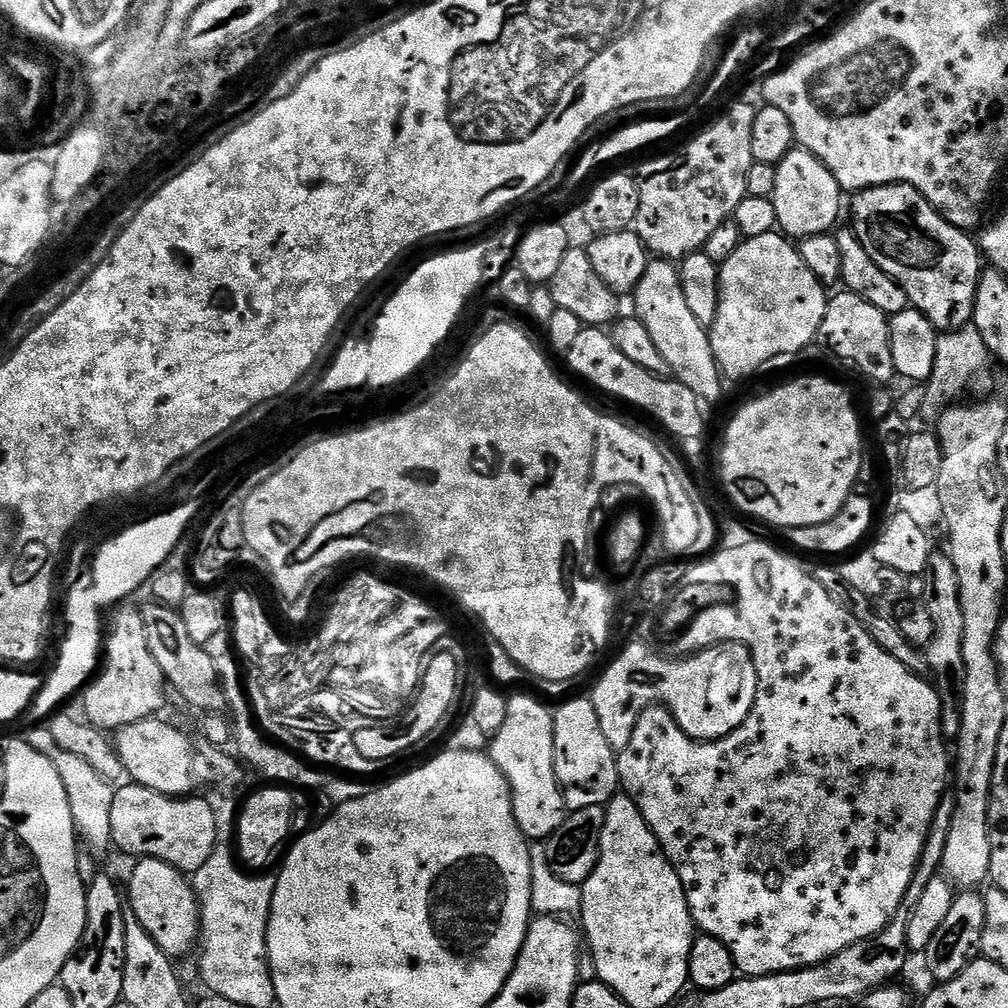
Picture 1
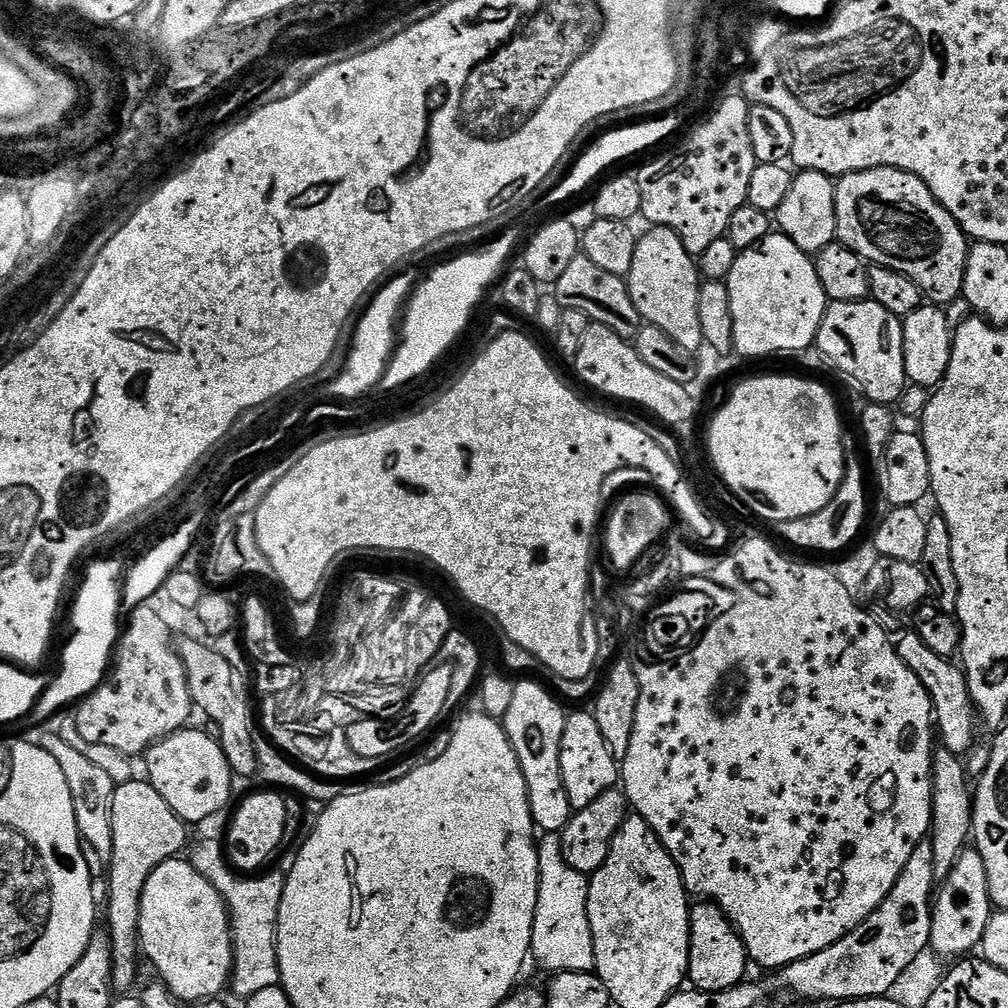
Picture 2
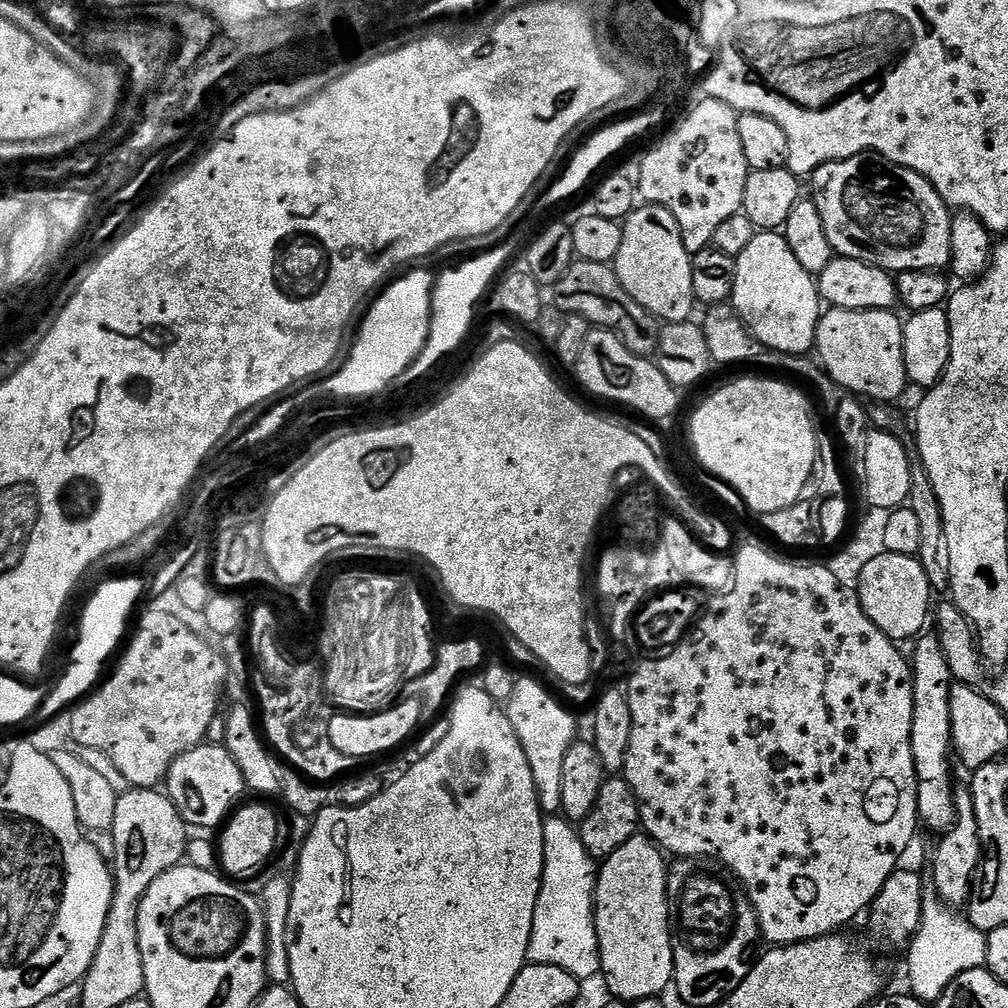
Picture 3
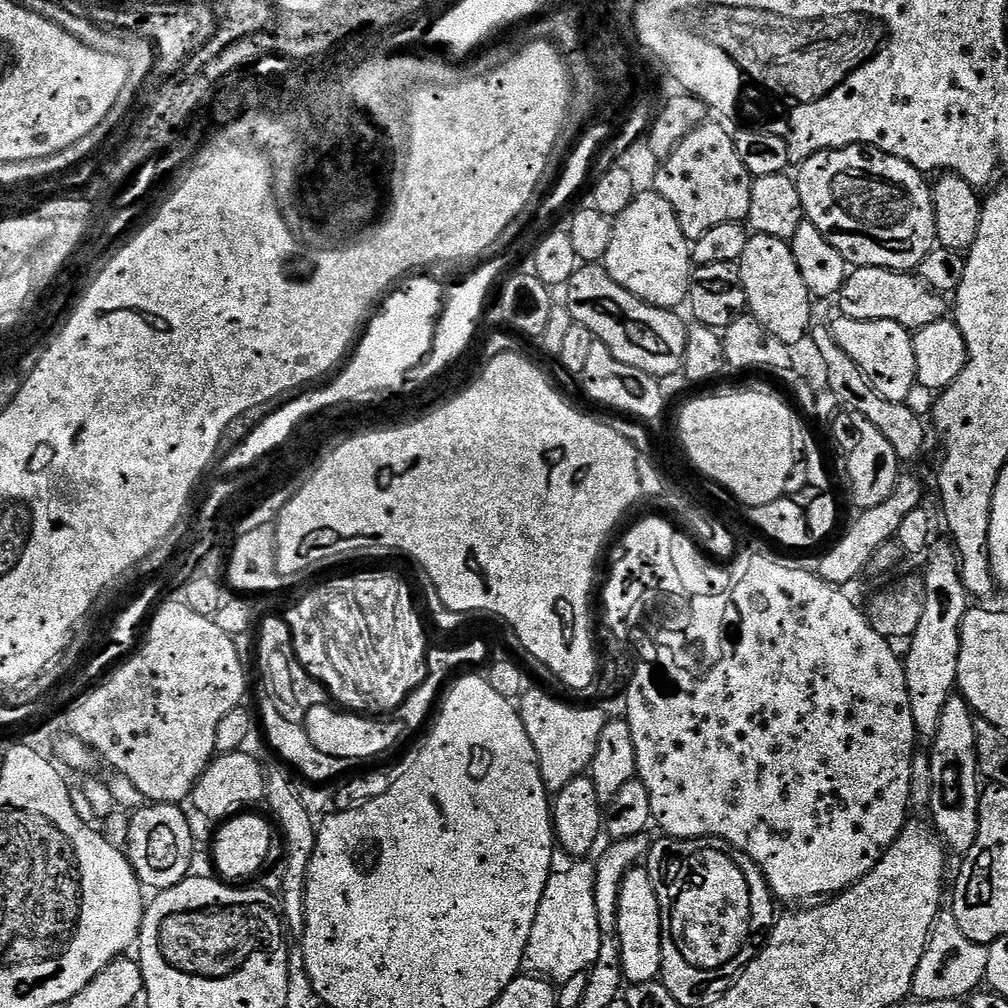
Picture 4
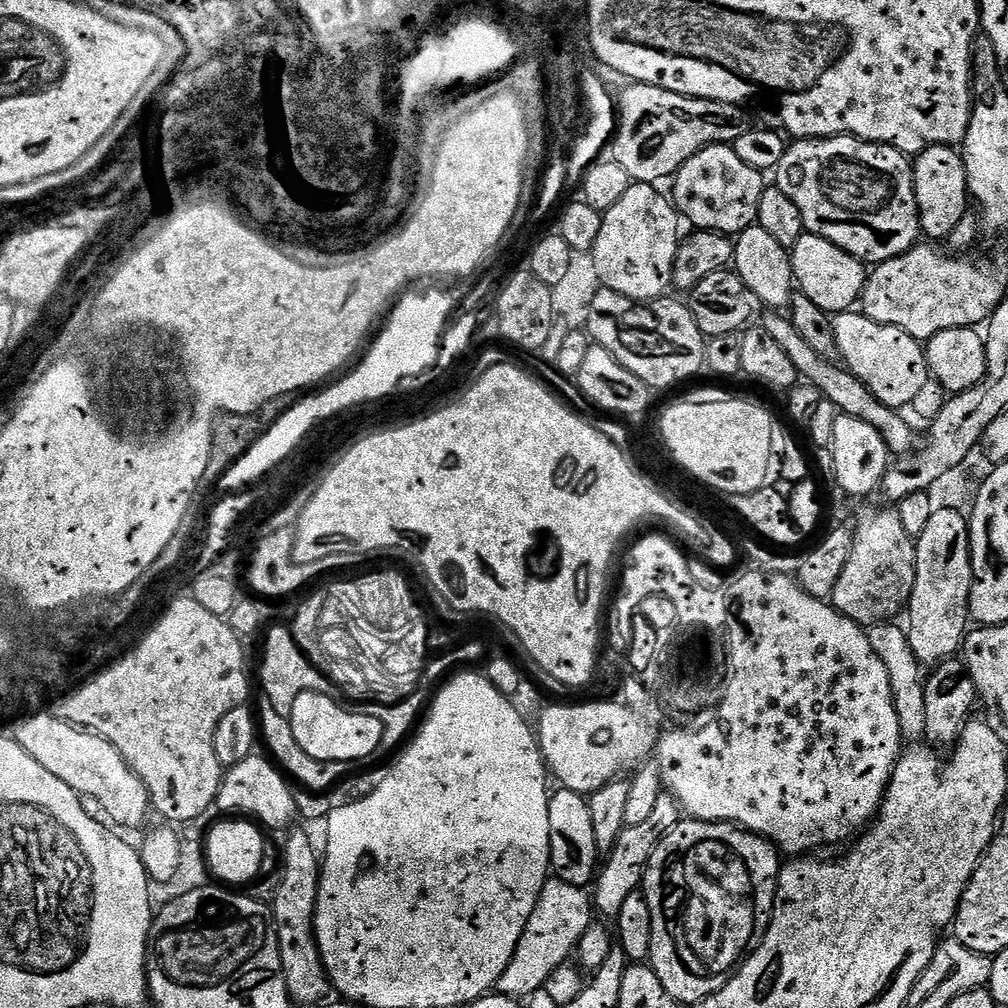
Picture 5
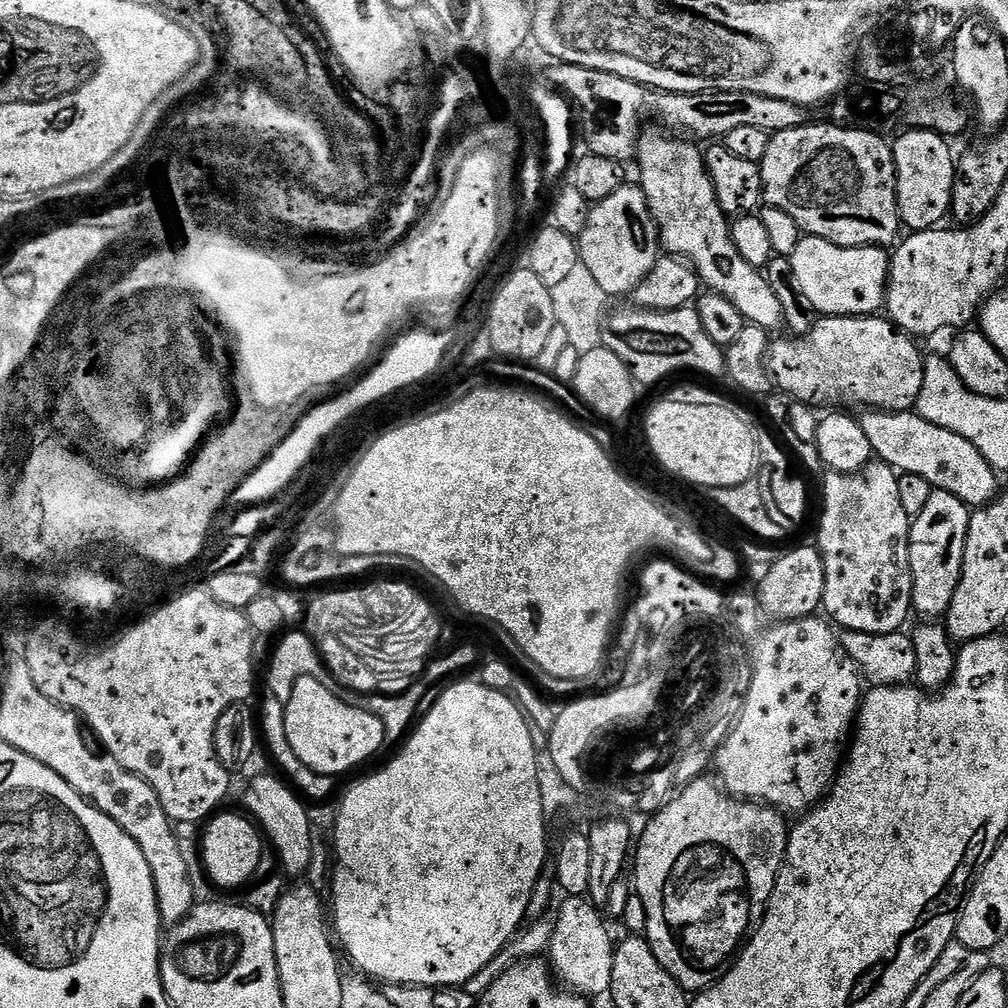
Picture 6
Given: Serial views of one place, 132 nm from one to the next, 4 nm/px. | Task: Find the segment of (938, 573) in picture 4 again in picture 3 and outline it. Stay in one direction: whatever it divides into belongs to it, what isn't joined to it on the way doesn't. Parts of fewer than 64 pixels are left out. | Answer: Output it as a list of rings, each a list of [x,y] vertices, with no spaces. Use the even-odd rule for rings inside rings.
[[[920,638],[915,641],[916,645],[916,660],[911,661],[912,666],[912,693],[914,694],[914,718],[912,719],[912,725],[910,726],[910,750],[914,754],[914,770],[916,771],[916,785],[918,786],[918,814],[920,815],[919,823],[924,824],[930,831],[936,832],[935,834],[943,834],[949,832],[952,829],[952,823],[956,820],[956,788],[954,783],[952,784],[952,764],[954,765],[954,749],[952,746],[952,723],[950,722],[950,690],[954,683],[952,678],[952,671],[948,665],[948,659],[946,654],[942,650],[939,639],[932,638],[932,640],[924,640]]]

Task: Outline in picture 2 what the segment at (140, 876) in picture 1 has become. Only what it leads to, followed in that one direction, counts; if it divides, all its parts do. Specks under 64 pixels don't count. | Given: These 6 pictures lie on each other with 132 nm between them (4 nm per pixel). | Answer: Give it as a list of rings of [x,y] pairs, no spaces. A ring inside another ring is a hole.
[[[173,858],[162,862],[162,866],[158,866],[150,874],[150,878],[146,882],[146,886],[140,895],[140,946],[142,949],[142,956],[149,960],[150,963],[156,967],[156,972],[159,979],[162,981],[165,988],[176,998],[177,1001],[192,1004],[192,1006],[199,1005],[201,1000],[210,1000],[221,995],[220,991],[229,987],[232,979],[232,917],[228,914],[228,906],[224,899],[220,897],[220,892],[212,885],[211,880],[207,880],[202,874],[198,874],[196,867],[184,858]]]

